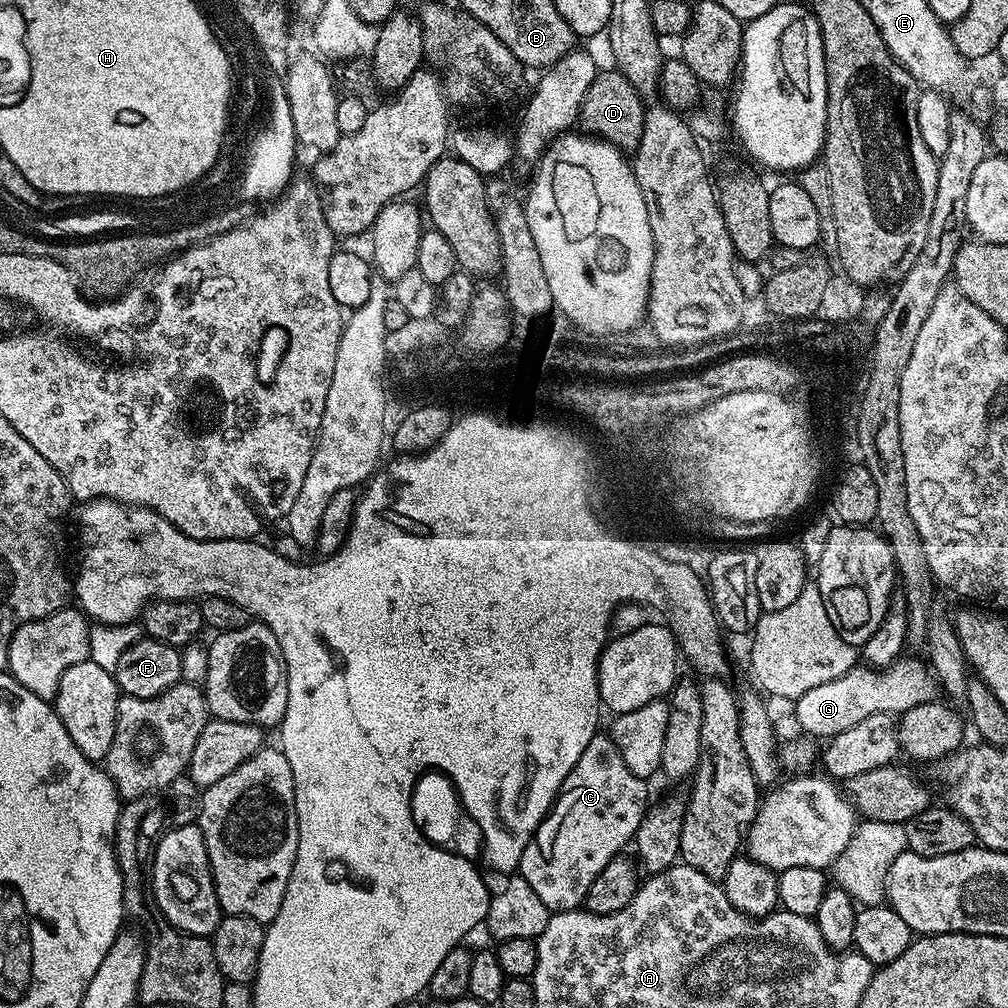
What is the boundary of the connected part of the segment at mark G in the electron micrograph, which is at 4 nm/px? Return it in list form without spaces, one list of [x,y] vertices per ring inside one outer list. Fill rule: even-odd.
[[[901,658],[893,661],[888,668],[879,670],[871,666],[857,666],[845,676],[834,678],[834,682],[822,682],[822,686],[814,686],[814,690],[806,690],[806,694],[794,700],[797,726],[809,737],[831,738],[883,712],[901,714],[920,703],[935,701],[938,681],[929,665],[921,660]]]

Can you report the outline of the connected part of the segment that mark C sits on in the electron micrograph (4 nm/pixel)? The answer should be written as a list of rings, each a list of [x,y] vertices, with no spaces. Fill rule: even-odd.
[[[598,734],[590,738],[590,746],[586,746],[586,750],[582,750],[582,758],[574,762],[574,770],[570,770],[564,780],[552,811],[540,823],[535,837],[528,843],[520,859],[519,879],[526,881],[530,890],[534,890],[534,894],[546,902],[549,913],[579,909],[586,898],[586,890],[590,890],[590,882],[594,882],[594,878],[598,878],[598,874],[602,874],[602,870],[606,870],[606,866],[625,851],[627,844],[629,847],[635,841],[638,826],[644,821],[650,807],[648,786],[630,770],[630,766],[626,766],[611,735]]]

